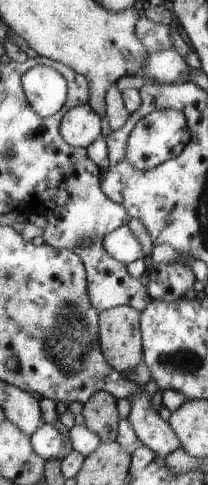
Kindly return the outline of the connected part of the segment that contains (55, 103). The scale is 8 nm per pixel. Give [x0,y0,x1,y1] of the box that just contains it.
[22,65,68,118]

